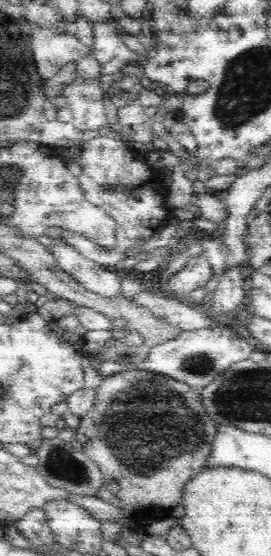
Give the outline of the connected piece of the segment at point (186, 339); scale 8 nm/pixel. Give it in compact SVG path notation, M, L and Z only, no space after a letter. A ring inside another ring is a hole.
M219 326L214 329L182 332L181 337L154 347L152 350L149 350L146 360L136 361L131 366L120 361L108 359L102 360L95 369L98 375L104 379L133 367L134 370L145 370L170 377L200 390L206 387L216 375L220 375L226 367L236 363L236 361L240 361L240 359L250 358L254 351L255 349L252 345L246 339L237 335L234 329Z

